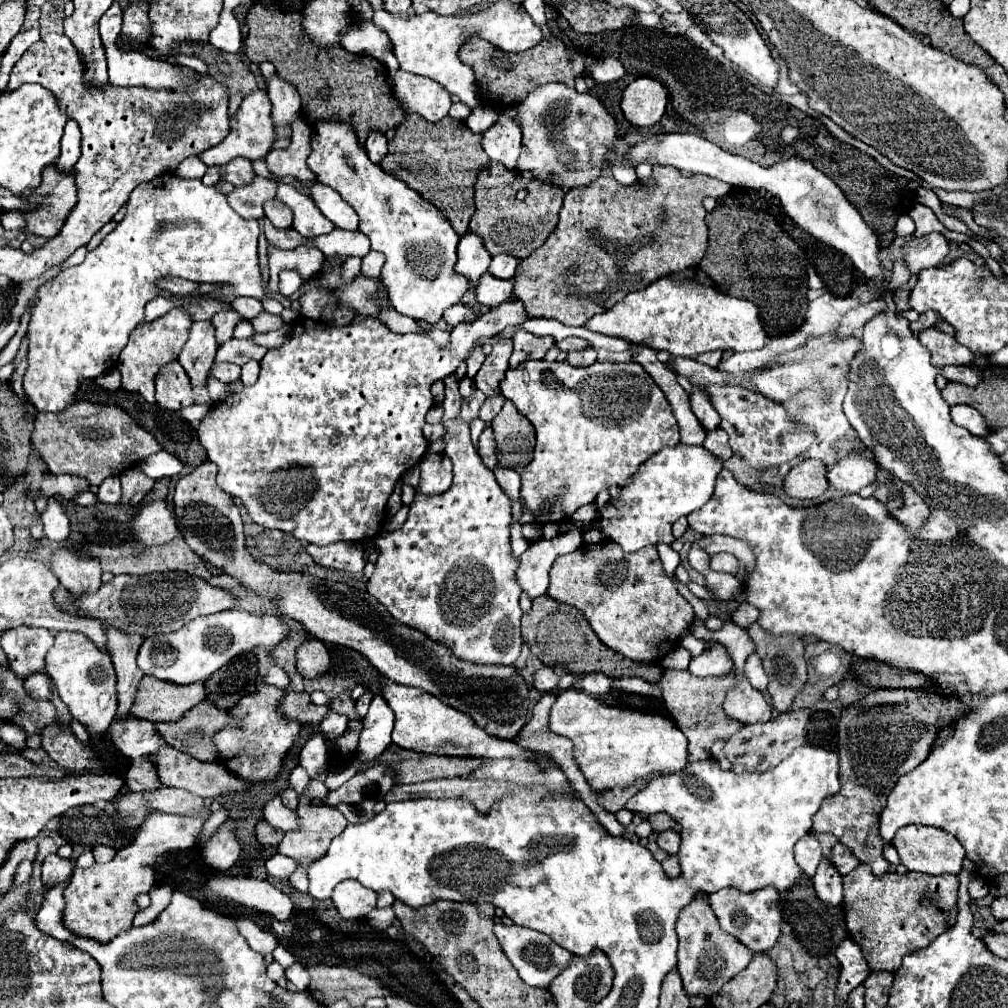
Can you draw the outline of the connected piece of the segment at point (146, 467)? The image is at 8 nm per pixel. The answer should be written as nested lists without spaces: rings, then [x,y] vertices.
[[[159,451],[155,455],[149,455],[147,459],[143,459],[139,463],[139,467],[155,480],[163,477],[173,477],[173,475],[181,473],[181,469],[183,469],[181,461],[177,457],[173,457],[171,453],[167,453],[167,451]]]

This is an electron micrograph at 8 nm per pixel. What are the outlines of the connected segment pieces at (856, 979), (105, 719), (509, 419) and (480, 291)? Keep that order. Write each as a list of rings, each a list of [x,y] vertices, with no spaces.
[[[845,939],[837,949],[835,949],[835,957],[841,963],[841,977],[839,977],[839,989],[837,989],[837,997],[845,999],[857,985],[861,985],[867,975],[869,975],[869,967],[865,963],[865,959],[861,957],[861,951],[857,947],[855,941]]]
[[[61,631],[55,635],[55,645],[47,653],[47,673],[53,679],[61,701],[69,707],[73,719],[83,723],[93,739],[107,735],[117,711],[115,671],[111,655],[97,649],[85,635]]]
[[[505,401],[491,427],[497,441],[499,467],[521,471],[521,467],[525,467],[533,457],[535,429],[531,423],[513,407],[513,403]]]
[[[489,273],[479,279],[477,291],[475,291],[477,303],[487,309],[495,309],[501,303],[507,303],[511,293],[513,293],[513,281],[503,281],[503,279],[497,279]]]

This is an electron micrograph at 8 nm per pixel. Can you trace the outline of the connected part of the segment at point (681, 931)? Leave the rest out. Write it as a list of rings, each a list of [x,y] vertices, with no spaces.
[[[697,897],[695,901],[689,903],[689,907],[685,907],[679,913],[675,931],[679,935],[677,969],[679,969],[679,975],[683,979],[683,989],[689,995],[699,995],[703,999],[709,999],[731,977],[735,977],[741,969],[745,969],[749,965],[749,961],[753,959],[753,953],[749,951],[749,947],[745,947],[741,941],[727,935],[719,927],[717,917],[715,917],[715,913],[713,913],[713,909],[705,897]]]

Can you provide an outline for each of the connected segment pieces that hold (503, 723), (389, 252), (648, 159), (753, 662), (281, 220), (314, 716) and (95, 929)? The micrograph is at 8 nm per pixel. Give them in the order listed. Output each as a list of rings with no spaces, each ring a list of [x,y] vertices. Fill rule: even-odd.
[[[205,461],[189,475],[183,475],[175,485],[175,519],[177,529],[183,531],[185,543],[201,555],[211,567],[225,571],[241,583],[241,587],[267,597],[283,617],[289,617],[303,625],[303,629],[319,641],[343,645],[359,651],[369,663],[399,685],[419,687],[449,707],[469,715],[485,733],[499,739],[515,739],[515,735],[527,723],[527,683],[513,667],[499,665],[475,665],[459,661],[447,647],[441,647],[425,633],[407,627],[393,619],[369,591],[349,587],[339,581],[325,581],[311,573],[277,571],[267,563],[257,563],[249,555],[243,537],[243,521],[233,497],[217,487],[217,465]],[[449,657],[451,665],[441,667],[441,659]]]
[[[337,121],[317,123],[311,135],[311,155],[307,157],[307,167],[315,173],[315,177],[323,185],[329,185],[341,193],[341,197],[359,215],[359,231],[369,237],[371,249],[387,257],[381,269],[381,277],[389,289],[391,307],[397,313],[411,317],[415,321],[437,323],[447,307],[459,303],[459,299],[467,291],[467,283],[465,283],[467,279],[453,271],[453,263],[457,259],[455,251],[457,251],[459,237],[453,231],[449,219],[435,205],[423,201],[423,197],[417,191],[409,189],[405,183],[395,179],[393,175],[387,175],[381,167],[371,163],[365,149],[357,143],[357,135],[351,125],[337,123]]]
[[[659,133],[651,135],[649,139],[633,145],[627,155],[617,153],[617,147],[595,147],[593,149],[593,167],[599,167],[607,173],[615,167],[615,163],[631,161],[633,165],[649,163],[649,165],[671,165],[679,171],[687,173],[703,173],[715,179],[721,179],[731,186],[759,190],[767,189],[781,199],[783,211],[811,237],[819,243],[829,245],[847,257],[851,257],[855,269],[859,269],[867,279],[883,279],[883,269],[879,263],[879,237],[877,233],[863,221],[859,211],[847,201],[835,181],[831,181],[823,171],[813,167],[813,163],[791,155],[789,159],[781,159],[771,167],[761,167],[751,163],[745,157],[731,155],[717,147],[715,143],[693,135],[693,133]]]
[[[751,655],[745,663],[745,675],[749,677],[749,681],[753,683],[753,687],[767,687],[767,675],[761,667],[761,657],[757,655]]]
[[[271,199],[265,203],[265,215],[275,227],[291,227],[291,209],[279,199]]]
[[[285,693],[285,697],[279,703],[279,711],[285,717],[291,717],[299,721],[301,725],[309,725],[313,729],[313,735],[321,735],[321,721],[327,717],[329,707],[327,705],[313,705],[307,693]]]
[[[149,811],[149,815],[145,815],[145,823],[139,827],[137,839],[131,845],[119,849],[109,863],[95,863],[89,869],[75,867],[71,881],[63,891],[65,929],[69,929],[73,935],[81,935],[97,943],[109,943],[123,931],[129,931],[137,913],[135,897],[139,893],[147,893],[153,887],[153,865],[157,857],[169,851],[193,847],[203,823],[205,821],[201,817],[181,817]]]

